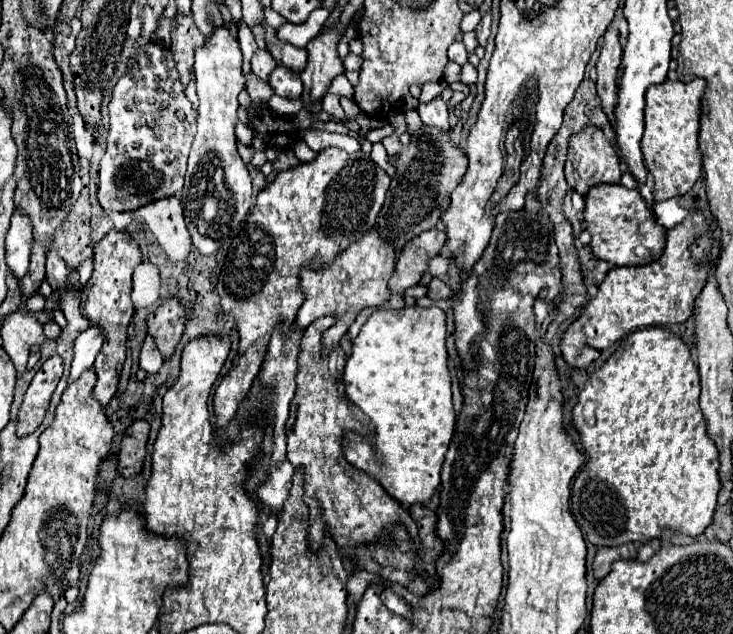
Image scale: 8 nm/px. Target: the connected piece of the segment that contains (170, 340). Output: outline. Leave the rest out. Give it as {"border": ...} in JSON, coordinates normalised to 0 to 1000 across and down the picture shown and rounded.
{"border":[[[226,468],[221,481],[202,500],[202,528],[210,535],[224,566],[232,566],[248,535],[256,491],[243,468]]]}

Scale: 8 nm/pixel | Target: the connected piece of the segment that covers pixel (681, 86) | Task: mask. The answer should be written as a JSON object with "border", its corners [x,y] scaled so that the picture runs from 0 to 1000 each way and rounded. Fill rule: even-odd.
{"border":[[[947,125],[941,131],[906,128],[900,134],[889,134],[881,144],[881,172],[879,172],[881,203],[876,216],[876,244],[884,273],[892,276],[892,314],[898,317],[939,304],[958,276],[960,244],[955,238],[952,200],[958,181],[960,140],[963,128]]]}

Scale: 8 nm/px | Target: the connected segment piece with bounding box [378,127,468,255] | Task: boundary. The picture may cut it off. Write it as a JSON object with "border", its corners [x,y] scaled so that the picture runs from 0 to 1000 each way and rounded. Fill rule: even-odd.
{"border":[[[576,200],[568,216],[562,216],[559,229],[546,229],[543,222],[529,229],[529,241],[540,260],[540,279],[527,304],[527,320],[516,339],[518,374],[532,380],[540,402],[548,399],[548,390],[573,371],[576,364],[589,361],[603,333],[611,326],[614,304],[630,289],[630,279],[638,267],[638,251],[630,235],[614,226],[614,216],[589,200]],[[538,244],[546,244],[538,251]]]}

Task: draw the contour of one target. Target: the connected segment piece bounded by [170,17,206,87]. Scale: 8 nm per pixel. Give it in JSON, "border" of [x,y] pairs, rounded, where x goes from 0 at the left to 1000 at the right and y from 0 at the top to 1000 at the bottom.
{"border":[[[243,27],[243,43],[235,52],[235,87],[243,106],[243,118],[248,125],[248,134],[254,137],[262,125],[265,109],[265,77],[276,74],[278,55],[270,49],[262,27]]]}

